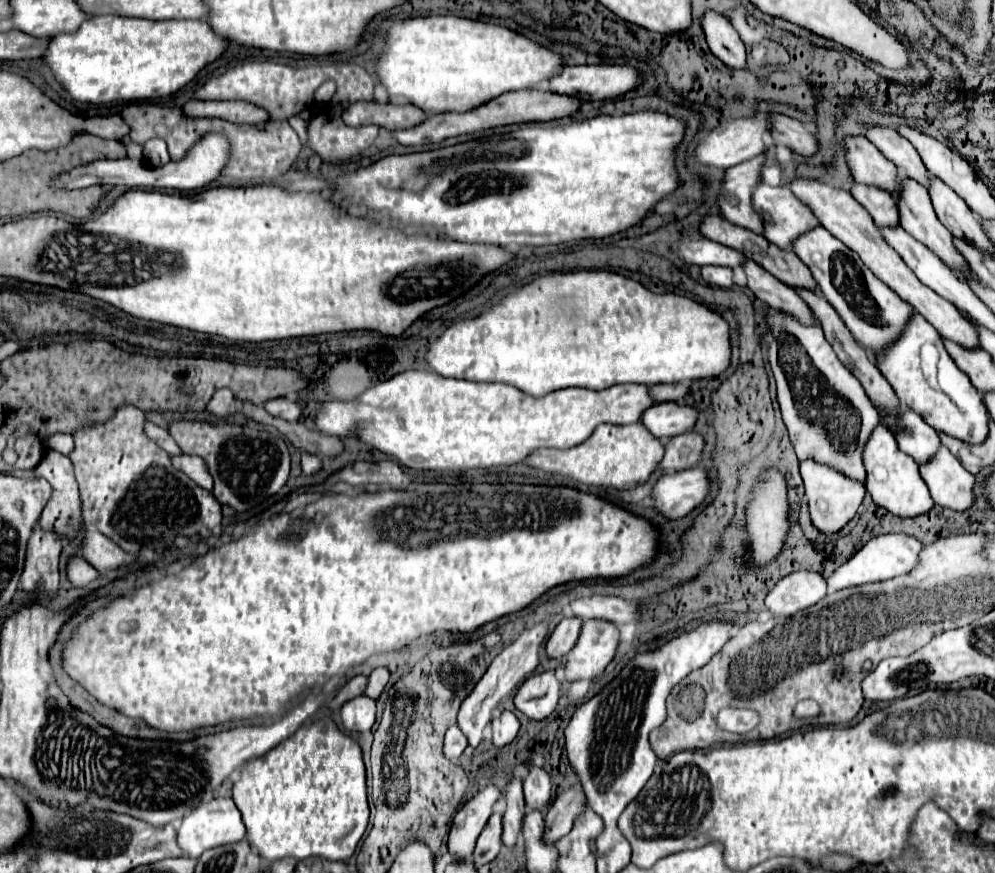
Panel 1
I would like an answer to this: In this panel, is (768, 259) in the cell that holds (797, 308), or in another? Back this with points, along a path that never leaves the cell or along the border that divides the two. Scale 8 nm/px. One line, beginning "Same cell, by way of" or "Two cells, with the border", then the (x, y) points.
Two cells, with the border (745, 259), (752, 259), (755, 263), (761, 265), (763, 269), (771, 273), (771, 275), (777, 277), (779, 281), (797, 290)

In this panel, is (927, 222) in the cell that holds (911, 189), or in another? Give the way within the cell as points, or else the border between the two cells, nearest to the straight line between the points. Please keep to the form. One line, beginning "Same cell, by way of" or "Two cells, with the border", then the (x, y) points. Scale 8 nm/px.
Same cell, by way of (918, 207)

